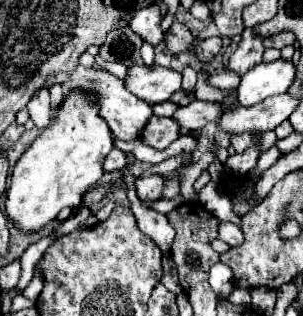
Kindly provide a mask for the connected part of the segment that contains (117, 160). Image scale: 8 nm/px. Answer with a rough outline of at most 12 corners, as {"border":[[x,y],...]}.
{"border":[[112,149],[104,161],[106,171],[126,167],[126,153]]}

